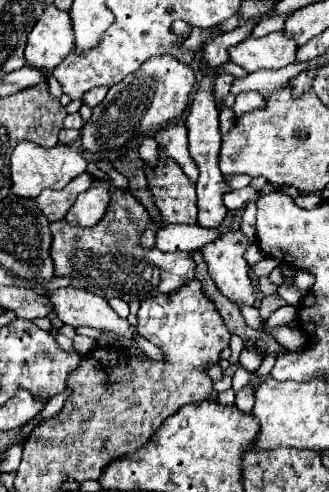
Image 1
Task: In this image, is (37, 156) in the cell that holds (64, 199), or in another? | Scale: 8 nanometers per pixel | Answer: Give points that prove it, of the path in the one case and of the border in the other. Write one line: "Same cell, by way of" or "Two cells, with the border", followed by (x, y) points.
Two cells, with the border (36, 198), (40, 196), (40, 193), (44, 192), (44, 189), (64, 189), (72, 179), (75, 179), (86, 170)

